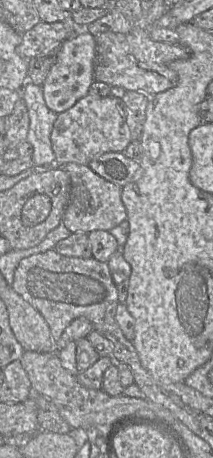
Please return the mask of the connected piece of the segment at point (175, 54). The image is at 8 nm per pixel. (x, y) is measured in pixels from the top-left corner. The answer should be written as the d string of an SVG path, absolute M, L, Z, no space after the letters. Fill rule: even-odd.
M134 27L128 33L104 32L95 37L96 52L94 81L111 87L122 87L126 91L140 91L152 96L175 87L178 75L168 67L175 60L185 60L191 49L181 44L157 42L150 38L149 29Z

